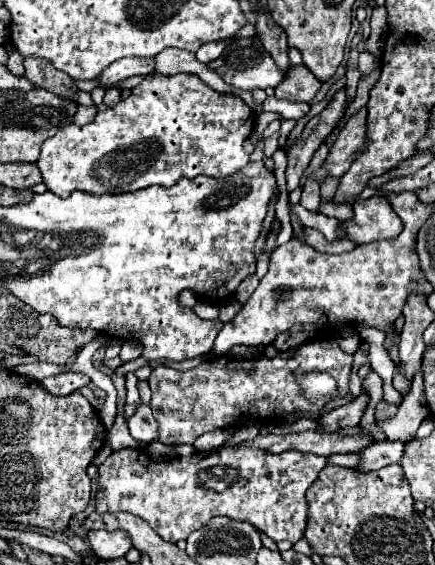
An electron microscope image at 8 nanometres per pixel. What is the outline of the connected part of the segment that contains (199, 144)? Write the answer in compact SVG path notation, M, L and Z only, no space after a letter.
M151 73L141 85L131 89L131 95L119 101L107 111L99 111L95 121L77 127L75 123L61 129L57 135L47 139L41 147L37 161L43 181L49 191L59 197L79 189L87 193L125 193L137 191L149 185L171 187L181 177L193 179L197 175L209 175L215 179L237 173L249 163L249 155L243 151L243 141L255 127L255 113L249 105L233 95L221 95L207 87L197 75L171 75L163 77Z

